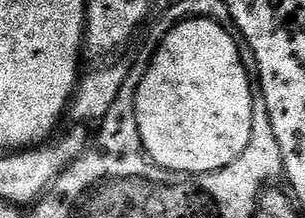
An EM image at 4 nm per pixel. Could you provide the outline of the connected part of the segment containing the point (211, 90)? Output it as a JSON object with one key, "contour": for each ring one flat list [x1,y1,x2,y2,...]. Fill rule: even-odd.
{"contour":[[192,16,183,22,179,22,169,33,163,38,162,42,156,47,156,54,152,58,147,70,140,75,138,90,135,93,134,112,137,116,137,126,139,132,140,143,146,157,158,164,163,170,177,171,179,174,211,174,213,171,223,170,228,167,234,160,237,160,241,153,245,152,245,148,249,144,252,136,253,128,253,106,252,106,252,81,251,76,244,68,242,60,242,51,239,50,236,37,223,26,217,24,211,18,200,18]]}

